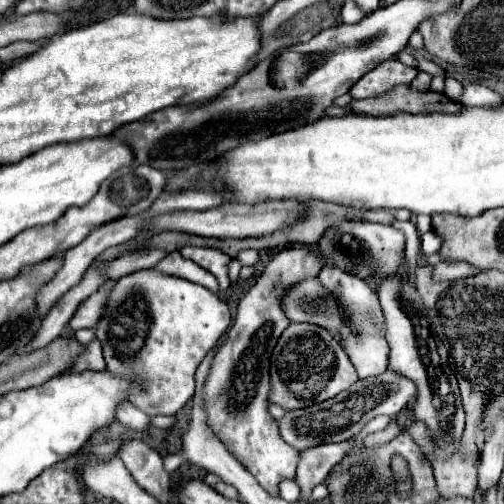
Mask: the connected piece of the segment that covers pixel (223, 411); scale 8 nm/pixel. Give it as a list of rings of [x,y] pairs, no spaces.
[[[294,247],[294,249],[284,249],[280,251],[266,267],[258,283],[242,297],[238,303],[238,313],[234,319],[234,325],[228,331],[228,339],[222,343],[222,347],[216,353],[214,365],[210,369],[210,381],[206,383],[206,409],[208,409],[208,421],[210,429],[214,429],[214,435],[226,443],[226,447],[242,461],[242,465],[256,477],[256,481],[270,493],[278,495],[278,483],[282,479],[294,479],[300,453],[286,445],[282,437],[278,437],[278,425],[268,413],[268,385],[270,385],[270,353],[282,335],[282,331],[290,325],[286,321],[286,315],[278,309],[278,297],[282,297],[282,289],[286,285],[294,285],[294,281],[300,281],[302,277],[312,277],[318,275],[320,269],[324,267],[324,261],[320,255],[306,247]]]

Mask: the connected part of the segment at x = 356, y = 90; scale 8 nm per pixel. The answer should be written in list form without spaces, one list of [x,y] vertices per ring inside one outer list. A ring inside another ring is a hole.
[[[388,59],[388,61],[382,61],[372,71],[368,71],[362,79],[358,79],[350,89],[350,95],[352,99],[376,97],[378,93],[384,93],[386,89],[392,89],[394,85],[402,85],[402,83],[410,85],[410,81],[416,75],[418,75],[416,69],[406,67],[398,59]]]

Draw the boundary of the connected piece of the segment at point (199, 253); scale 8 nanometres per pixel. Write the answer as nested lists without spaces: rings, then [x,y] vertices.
[[[182,247],[180,253],[182,253],[182,257],[192,259],[194,263],[198,263],[200,267],[204,267],[206,271],[210,271],[216,277],[220,295],[230,287],[230,281],[228,281],[230,257],[226,253],[222,253],[218,249],[210,249],[210,247]]]

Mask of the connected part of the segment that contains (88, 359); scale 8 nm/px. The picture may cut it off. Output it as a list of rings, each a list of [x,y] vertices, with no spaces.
[[[92,339],[84,351],[75,359],[70,371],[82,372],[85,370],[102,371],[106,368],[103,357],[103,351],[100,349],[100,343]]]

